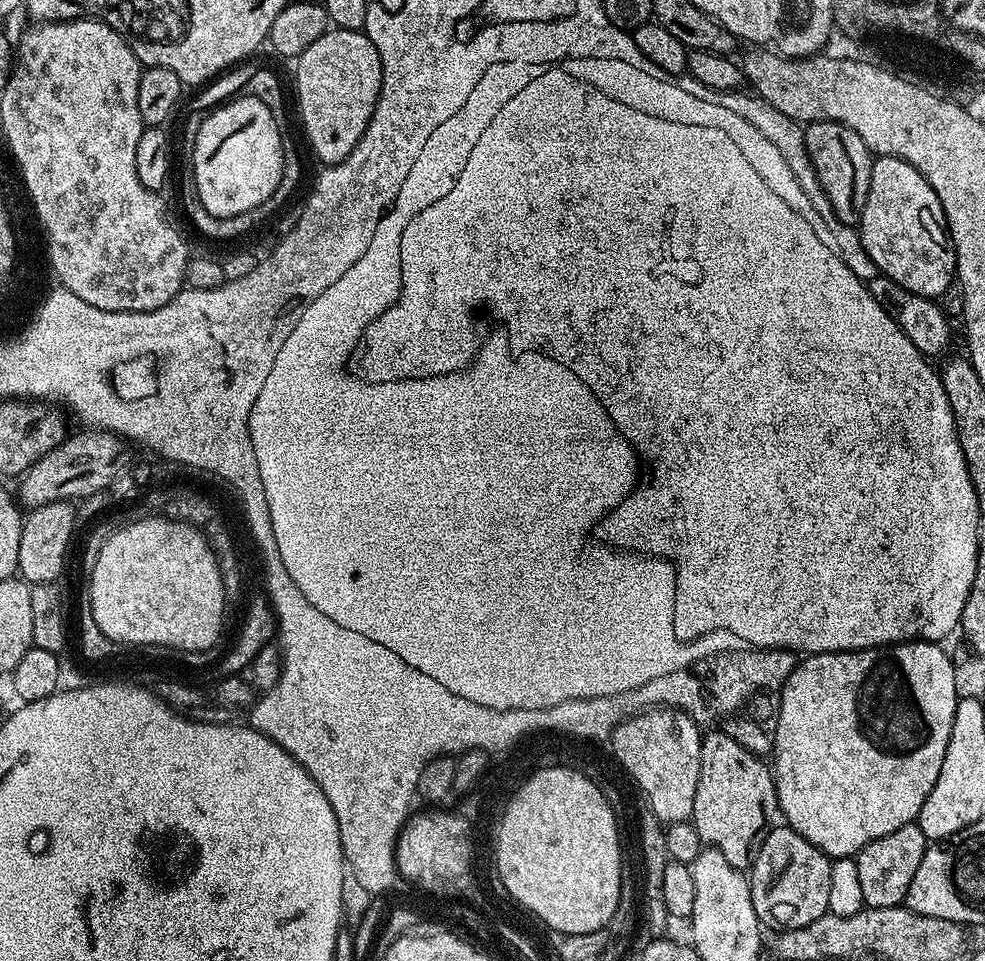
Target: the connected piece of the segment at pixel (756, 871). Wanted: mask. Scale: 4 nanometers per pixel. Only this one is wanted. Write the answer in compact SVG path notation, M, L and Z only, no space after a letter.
M787 826L773 827L750 869L754 910L761 925L769 924L772 930L801 928L825 916L830 902L831 865L832 860L806 842L802 834Z

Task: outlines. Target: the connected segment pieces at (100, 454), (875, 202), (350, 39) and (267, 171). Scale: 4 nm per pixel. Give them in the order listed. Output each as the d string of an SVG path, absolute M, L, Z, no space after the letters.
M80 430L65 435L63 442L54 446L42 458L35 460L19 477L18 500L25 509L46 506L50 502L81 502L88 495L96 494L112 486L121 473L129 467L128 456L124 453L126 441L114 432Z
M876 156L873 159L870 190L860 215L858 231L862 246L873 259L879 275L888 276L898 282L898 286L929 298L940 298L951 284L953 287L956 280L956 252L952 249L952 237L948 234L938 194L934 194L930 182L926 182L926 178L922 178L922 174L918 174L918 170L914 170L914 166L905 160L893 156Z
M329 27L327 32L313 42L301 56L295 57L296 64L296 100L300 103L300 120L304 123L304 132L308 135L308 144L312 152L321 161L321 165L340 164L358 146L362 134L376 109L382 86L382 62L374 42L363 31L355 32L345 28Z
M237 95L235 98L229 99L227 102L221 103L219 106L213 107L208 113L208 117L202 124L201 130L198 131L197 140L190 147L192 153L192 174L191 179L196 182L198 197L202 200L202 206L210 214L214 214L218 218L230 218L231 216L247 216L258 206L261 206L272 194L278 189L278 184L282 181L283 172L283 140L281 125L276 124L274 115L270 110L258 100L257 97L246 97Z

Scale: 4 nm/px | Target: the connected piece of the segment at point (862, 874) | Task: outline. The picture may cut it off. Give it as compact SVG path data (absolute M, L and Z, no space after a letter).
M919 823L898 826L890 834L882 834L874 842L857 852L854 859L858 866L858 879L862 885L862 898L870 908L899 908L904 904L906 894L910 890L910 882L918 870L918 862L922 862L922 854L926 854L930 841L922 834Z

